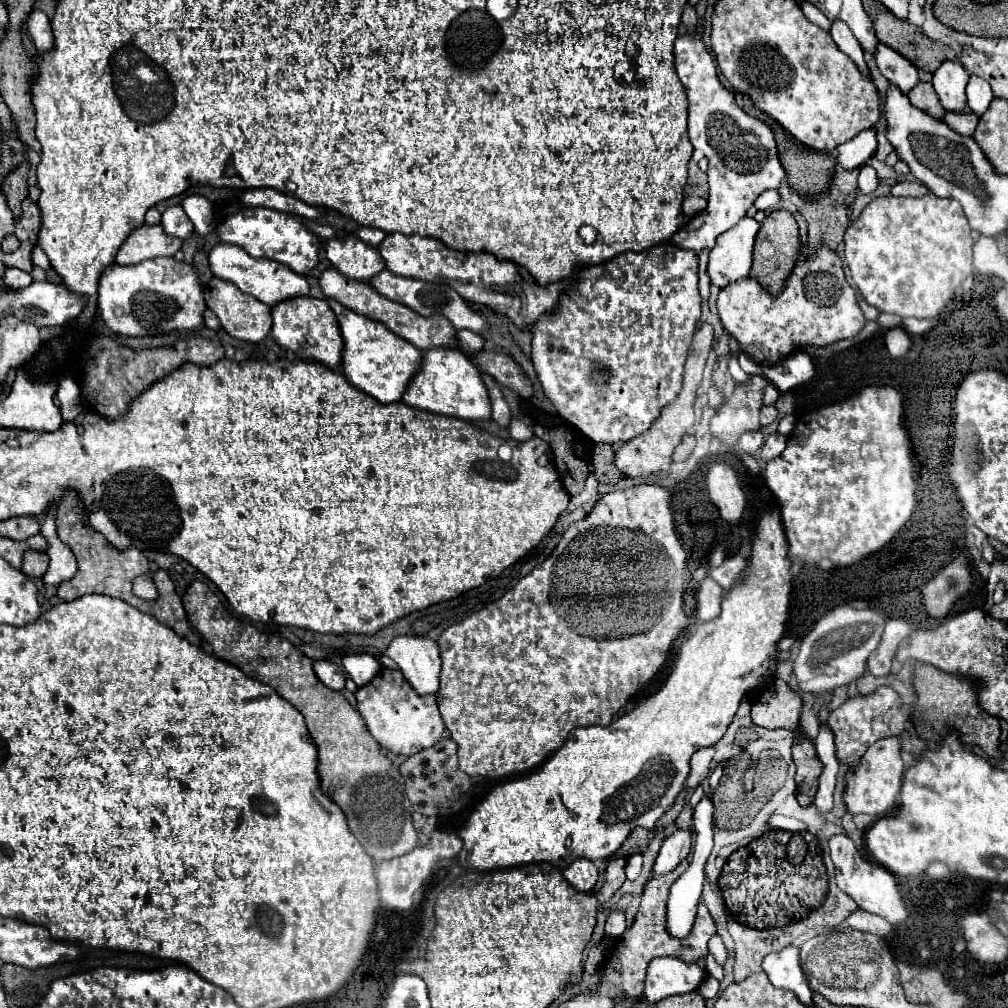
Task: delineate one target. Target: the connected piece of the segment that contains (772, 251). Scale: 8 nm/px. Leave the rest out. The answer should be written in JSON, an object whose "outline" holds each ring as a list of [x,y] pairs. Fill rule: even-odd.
{"outline":[[[776,209],[772,213],[766,215],[766,219],[760,223],[760,231],[756,235],[756,243],[754,243],[754,259],[752,259],[752,269],[750,269],[750,277],[758,277],[762,281],[762,285],[770,291],[770,293],[778,293],[786,281],[786,277],[792,271],[796,253],[800,247],[800,237],[798,237],[798,225],[796,219],[792,217],[792,213],[784,211],[784,209]]]}

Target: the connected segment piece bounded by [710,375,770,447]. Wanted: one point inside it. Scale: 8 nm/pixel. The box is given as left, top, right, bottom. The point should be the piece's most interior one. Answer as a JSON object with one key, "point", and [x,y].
{"point":[739,414]}

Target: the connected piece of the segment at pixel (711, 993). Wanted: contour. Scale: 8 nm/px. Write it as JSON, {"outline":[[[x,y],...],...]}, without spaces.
{"outline":[[[708,977],[700,987],[698,987],[698,993],[704,997],[704,999],[712,999],[718,995],[718,981],[714,977]]]}

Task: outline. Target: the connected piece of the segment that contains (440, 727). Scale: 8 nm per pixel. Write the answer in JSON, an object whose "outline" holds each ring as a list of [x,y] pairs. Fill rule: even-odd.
{"outline":[[[382,669],[370,683],[356,691],[356,699],[358,711],[364,715],[370,735],[378,741],[378,745],[396,755],[414,755],[426,747],[432,747],[446,729],[438,711],[436,693],[418,695],[400,669]]]}

